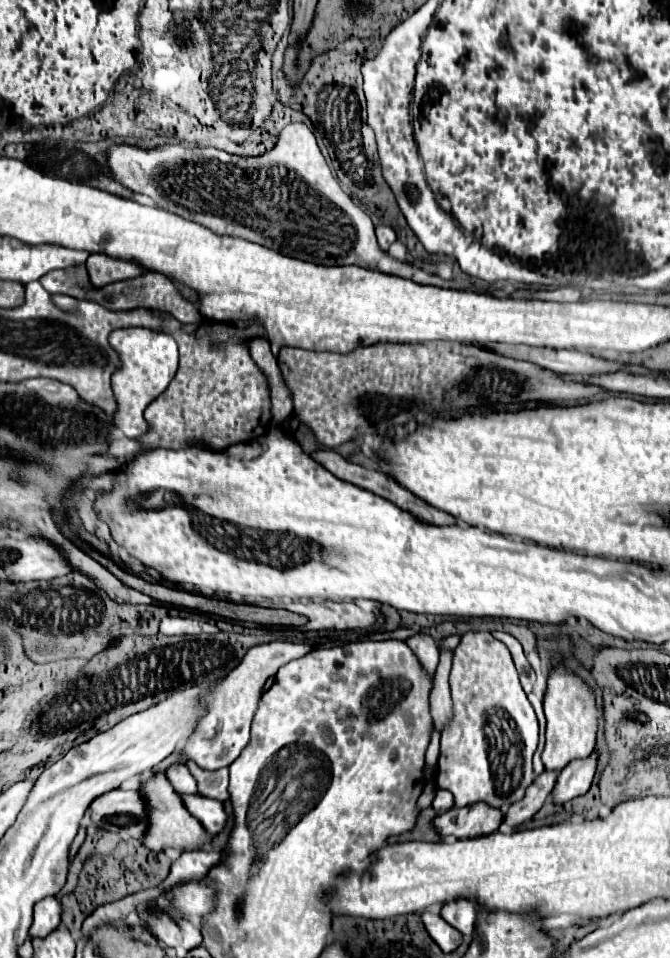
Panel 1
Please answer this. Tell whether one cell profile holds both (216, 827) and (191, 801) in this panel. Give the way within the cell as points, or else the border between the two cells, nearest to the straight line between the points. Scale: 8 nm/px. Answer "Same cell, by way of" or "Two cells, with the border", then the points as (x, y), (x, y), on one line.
Same cell, by way of (214, 828)

